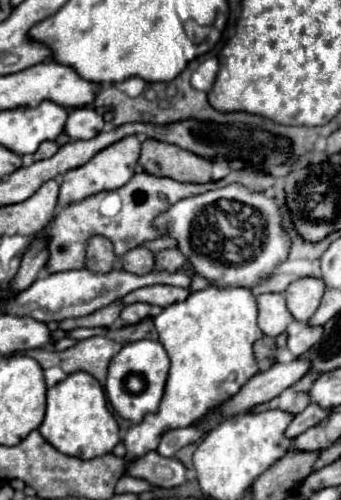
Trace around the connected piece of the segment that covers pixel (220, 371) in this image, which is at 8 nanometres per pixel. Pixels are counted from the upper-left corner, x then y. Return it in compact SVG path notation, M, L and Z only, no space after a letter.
M210 285L204 291L194 291L186 301L172 303L154 317L154 325L170 357L170 373L158 411L146 415L126 433L126 461L154 451L166 431L192 425L210 409L236 395L258 373L250 345L254 345L254 337L262 335L262 329L256 321L256 299L246 287Z

